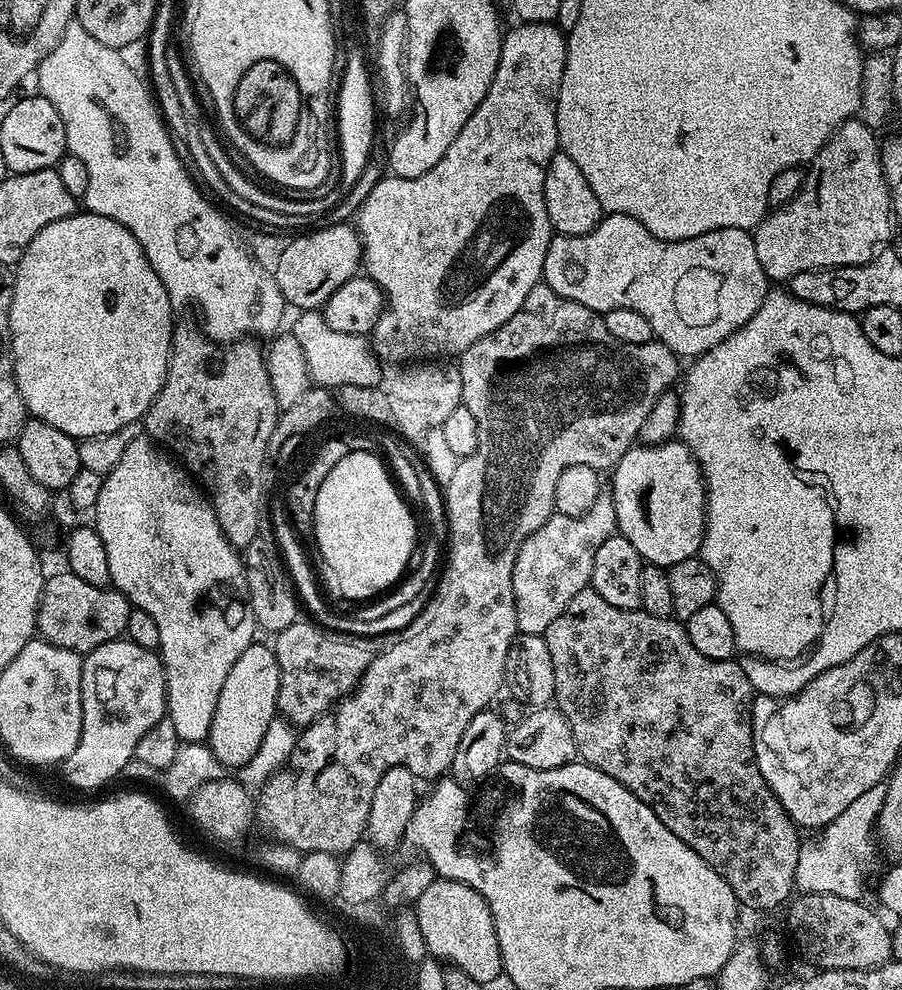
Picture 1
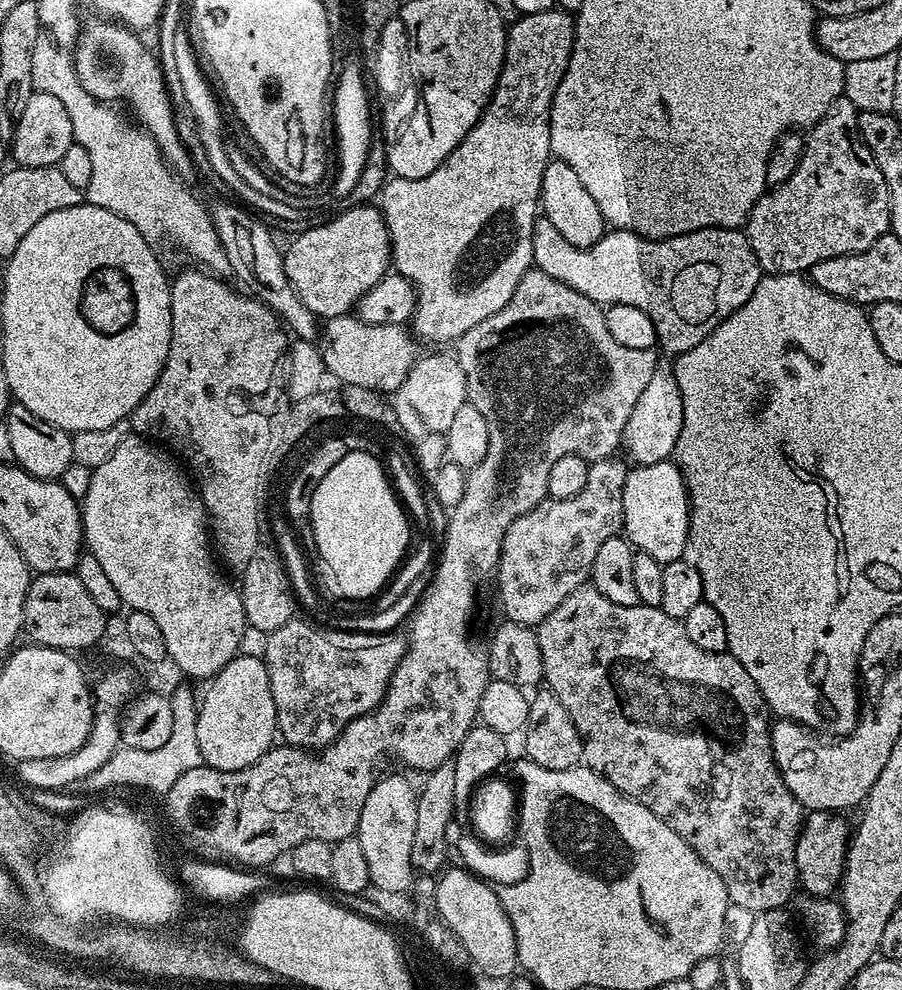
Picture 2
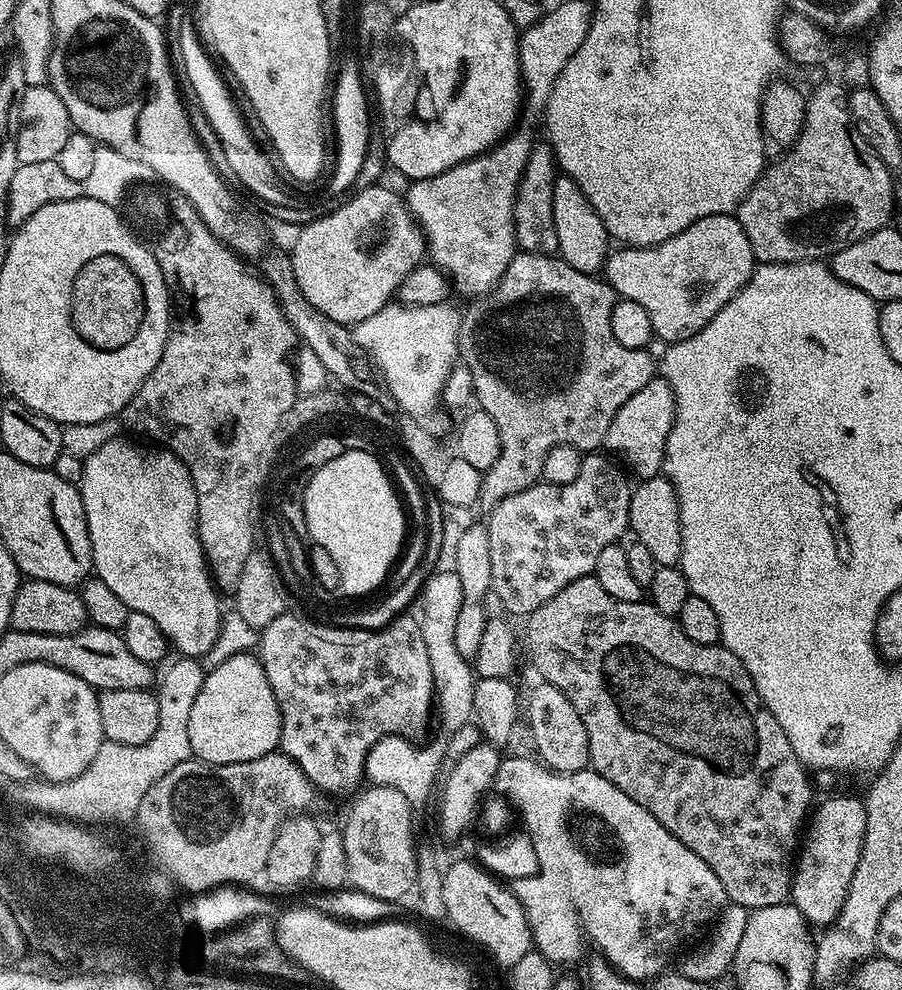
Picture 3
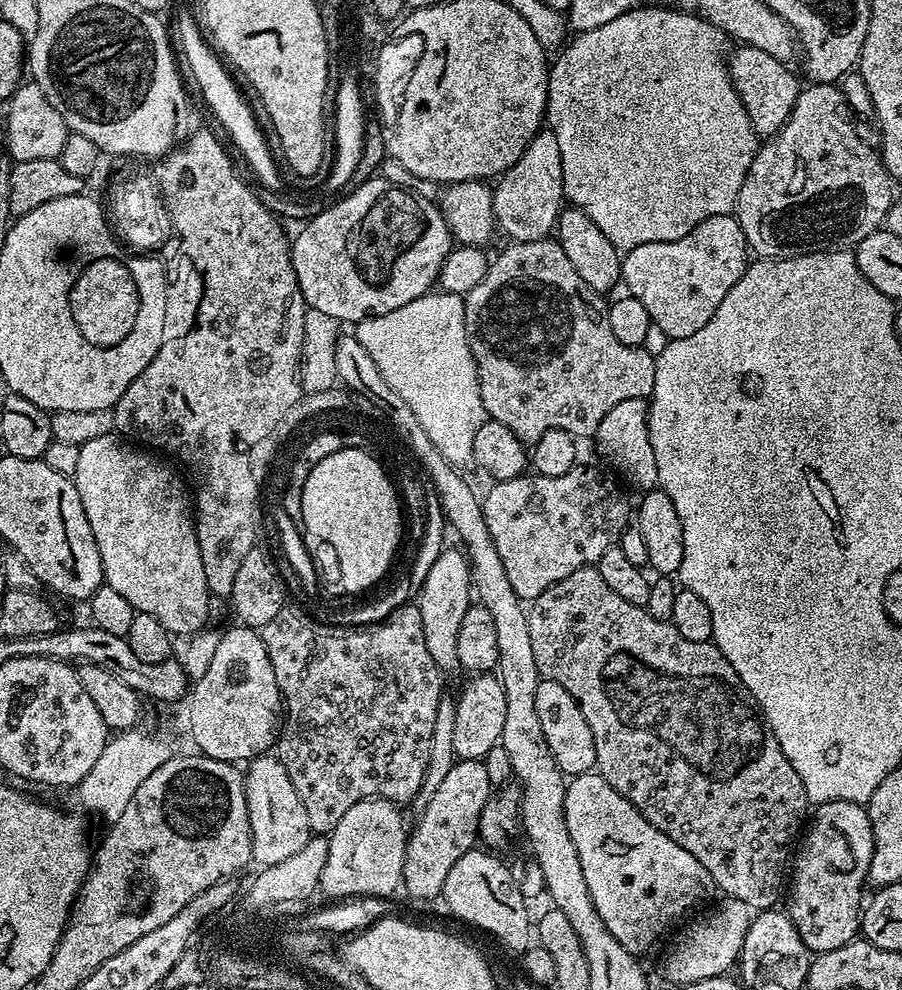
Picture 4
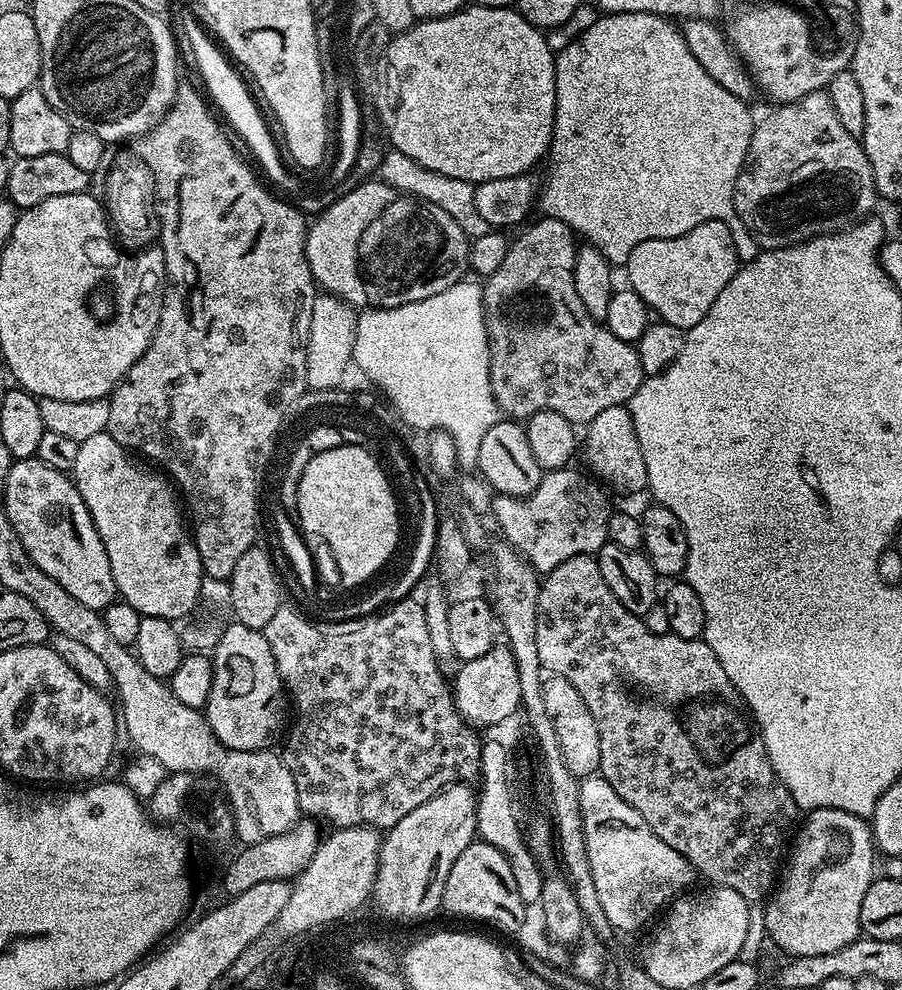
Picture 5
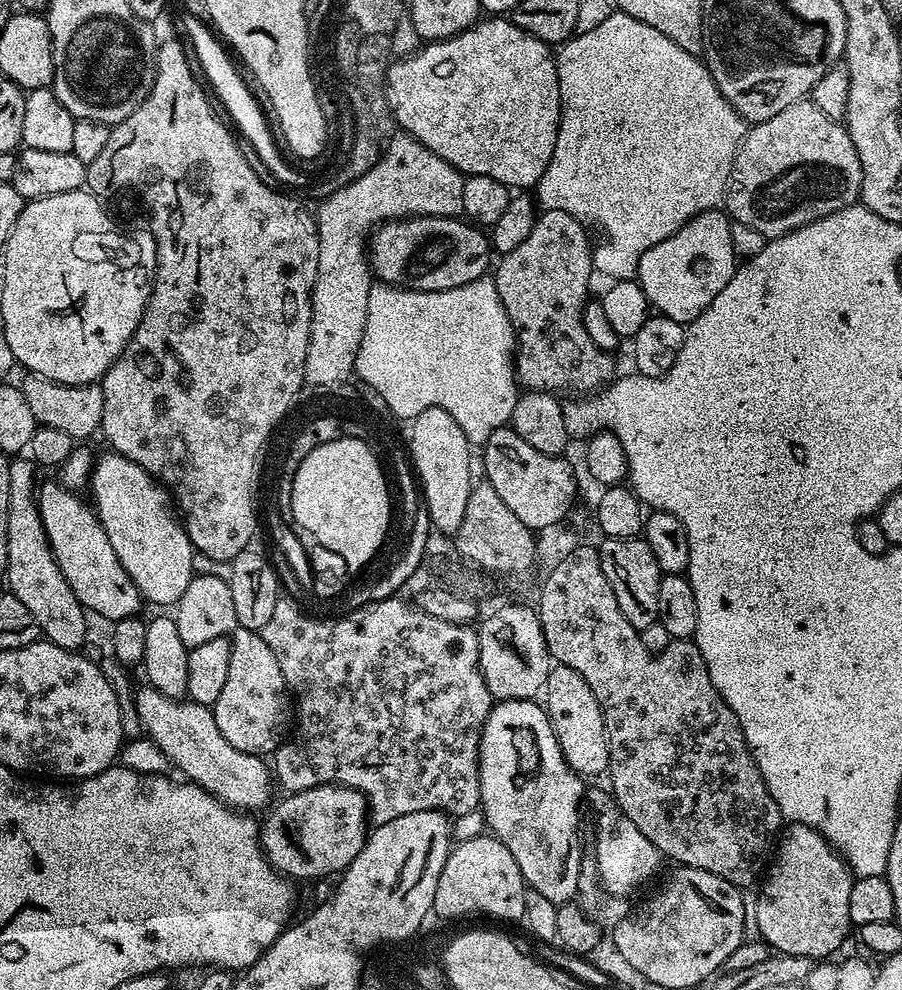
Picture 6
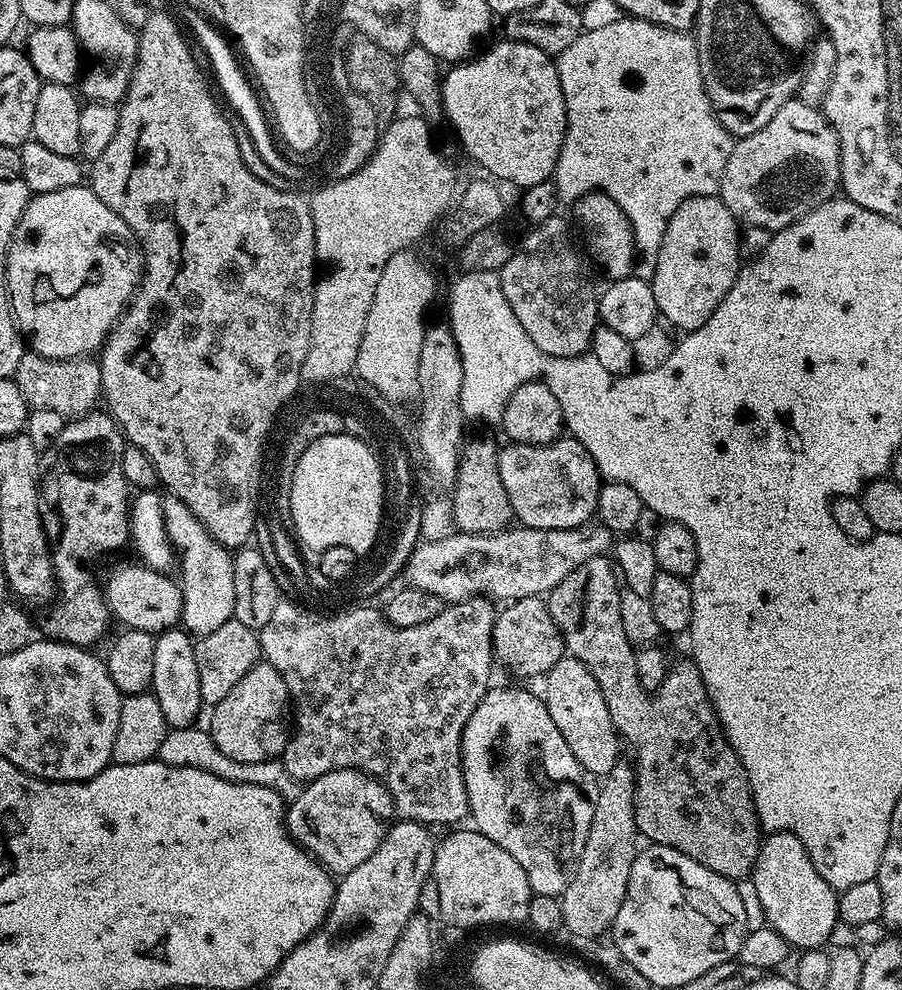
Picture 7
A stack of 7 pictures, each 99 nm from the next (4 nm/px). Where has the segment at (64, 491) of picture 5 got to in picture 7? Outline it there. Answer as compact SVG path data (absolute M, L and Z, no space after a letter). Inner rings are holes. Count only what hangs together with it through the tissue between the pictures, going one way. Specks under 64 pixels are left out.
M136 564L118 565L109 574L108 581L103 581L102 587L109 613L115 619L117 616L124 628L146 630L153 634L177 627L184 614L184 602L179 583L171 575L153 572L151 568Z

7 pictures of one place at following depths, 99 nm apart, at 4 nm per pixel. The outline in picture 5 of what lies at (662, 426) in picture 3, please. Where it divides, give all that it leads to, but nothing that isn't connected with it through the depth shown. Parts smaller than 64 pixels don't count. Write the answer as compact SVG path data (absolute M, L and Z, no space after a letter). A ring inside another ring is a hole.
M625 405L612 406L602 410L597 418L591 420L582 438L582 456L586 458L589 473L604 483L609 489L616 489L624 494L644 492L647 489L646 462L642 457L642 448L634 432L632 415Z

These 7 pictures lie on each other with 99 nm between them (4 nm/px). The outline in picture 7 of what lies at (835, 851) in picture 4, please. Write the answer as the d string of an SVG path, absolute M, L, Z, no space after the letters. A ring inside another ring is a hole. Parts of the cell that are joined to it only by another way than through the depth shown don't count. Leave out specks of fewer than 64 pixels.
M789 832L769 833L762 841L750 877L769 927L798 950L823 947L839 921L839 897L810 862L802 842Z

